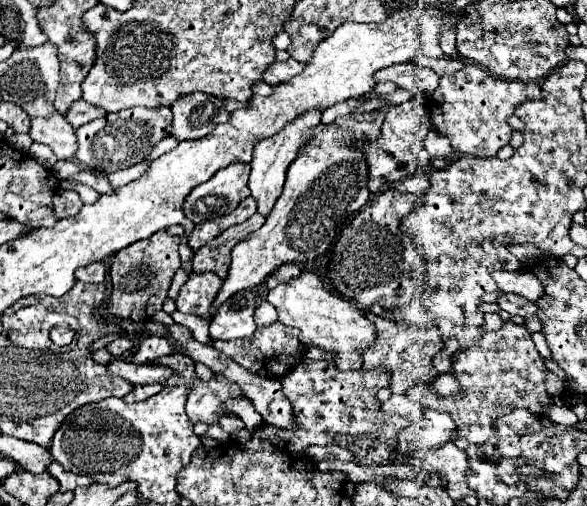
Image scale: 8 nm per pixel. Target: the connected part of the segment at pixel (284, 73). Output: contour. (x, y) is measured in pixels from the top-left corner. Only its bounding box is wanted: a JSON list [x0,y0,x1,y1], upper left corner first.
[263,59,303,85]

